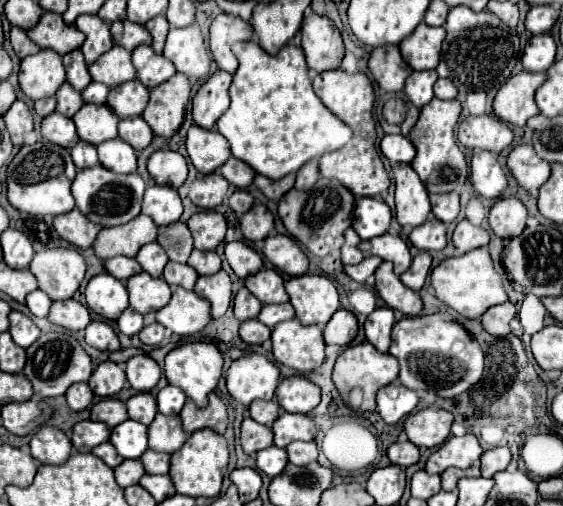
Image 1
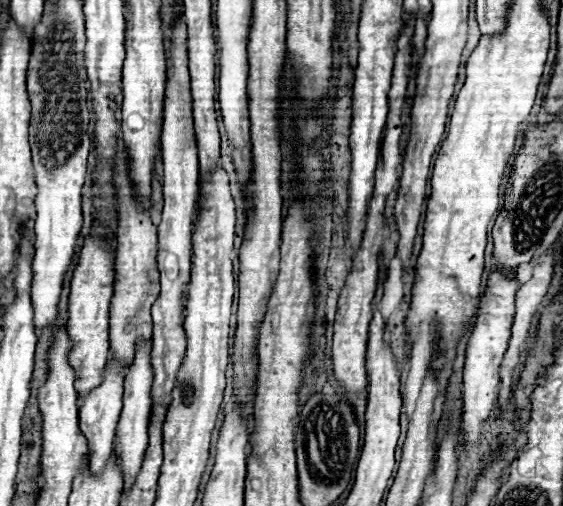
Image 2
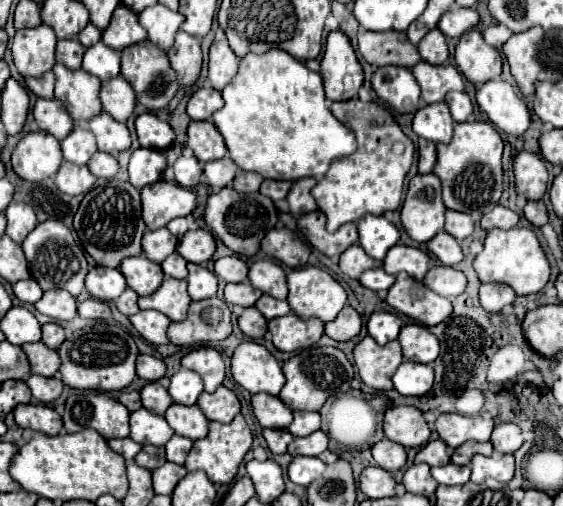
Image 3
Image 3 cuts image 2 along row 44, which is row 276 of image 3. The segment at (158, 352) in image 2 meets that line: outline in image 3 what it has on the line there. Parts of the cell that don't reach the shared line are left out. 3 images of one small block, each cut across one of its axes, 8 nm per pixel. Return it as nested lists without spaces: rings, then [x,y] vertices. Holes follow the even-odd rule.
[[[174,252],[174,254],[170,254],[162,264],[162,270],[164,270],[164,274],[166,276],[172,276],[172,278],[178,278],[178,280],[182,280],[182,278],[186,278],[186,260],[178,254],[178,252]]]

